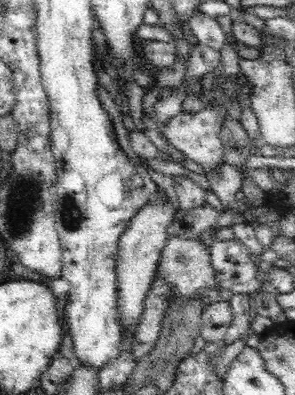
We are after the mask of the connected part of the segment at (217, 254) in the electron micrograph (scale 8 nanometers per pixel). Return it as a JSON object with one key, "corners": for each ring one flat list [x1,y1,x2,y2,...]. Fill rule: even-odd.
{"corners":[[215,240,210,245,210,256,215,277,225,289,230,289,235,295,243,293,251,296,259,291,260,286,255,282,257,263,251,261,252,253,240,241]]}

